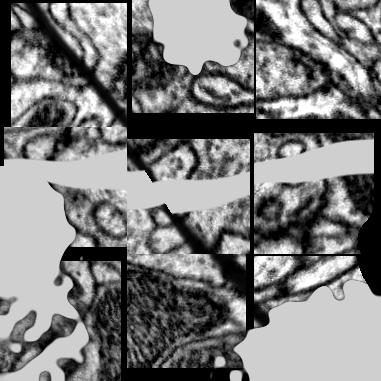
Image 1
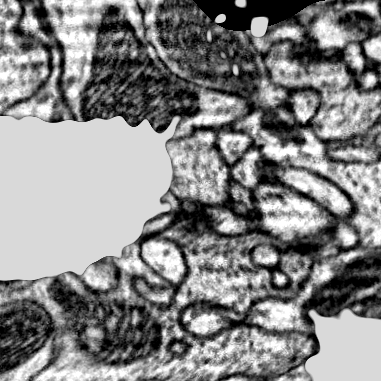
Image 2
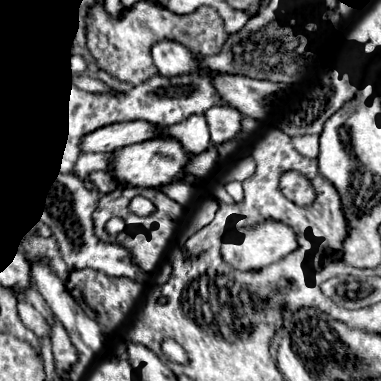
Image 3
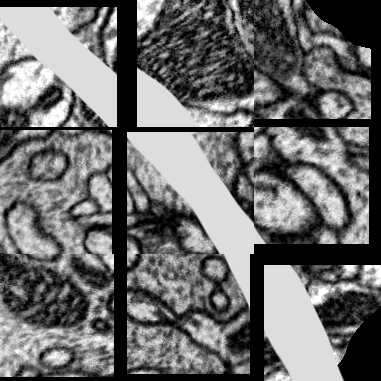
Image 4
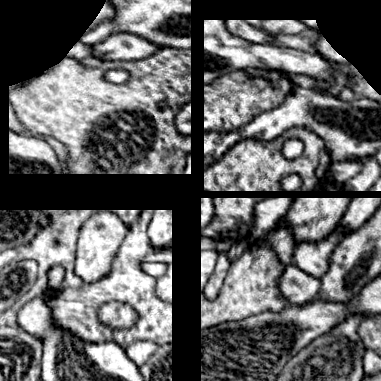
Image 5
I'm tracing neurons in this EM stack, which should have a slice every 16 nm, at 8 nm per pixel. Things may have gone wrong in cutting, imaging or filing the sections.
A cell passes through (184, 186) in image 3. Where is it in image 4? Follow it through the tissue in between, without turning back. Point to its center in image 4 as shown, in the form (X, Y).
(193, 238)

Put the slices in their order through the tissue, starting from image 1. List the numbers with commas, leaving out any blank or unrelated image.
1, 5, 3, 4, 2

